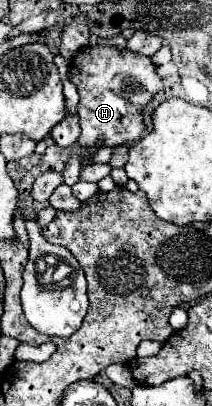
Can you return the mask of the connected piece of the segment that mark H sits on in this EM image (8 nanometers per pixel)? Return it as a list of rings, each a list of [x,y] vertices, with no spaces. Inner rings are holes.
[[[85,47],[77,51],[71,61],[69,77],[79,91],[79,125],[81,125],[81,147],[91,147],[97,141],[103,145],[117,147],[141,139],[145,131],[143,109],[145,105],[163,91],[163,81],[157,75],[157,67],[151,57],[131,53],[119,47]]]

